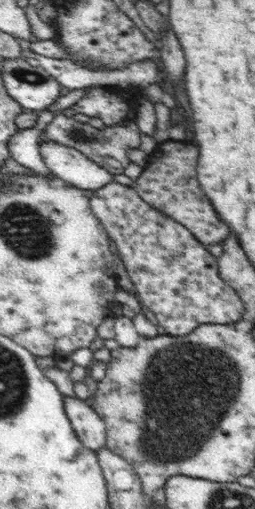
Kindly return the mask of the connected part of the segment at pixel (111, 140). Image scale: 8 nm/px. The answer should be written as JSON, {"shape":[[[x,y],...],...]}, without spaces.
{"shape":[[[56,114],[53,120],[44,127],[44,131],[40,133],[39,142],[52,140],[64,146],[74,147],[74,149],[81,151],[86,157],[95,161],[112,175],[120,175],[124,173],[124,169],[131,162],[128,159],[126,150],[140,147],[140,134],[141,129],[134,120],[125,120],[114,125],[106,125],[104,129],[96,129],[88,123],[76,122],[76,120],[67,115]]]}

